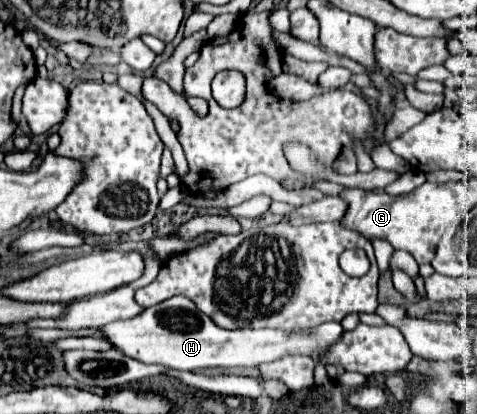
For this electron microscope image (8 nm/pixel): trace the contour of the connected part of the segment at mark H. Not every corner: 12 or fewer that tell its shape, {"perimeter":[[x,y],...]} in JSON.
{"perimeter":[[186,296],[96,328],[176,370],[320,357],[342,334],[224,330]]}

